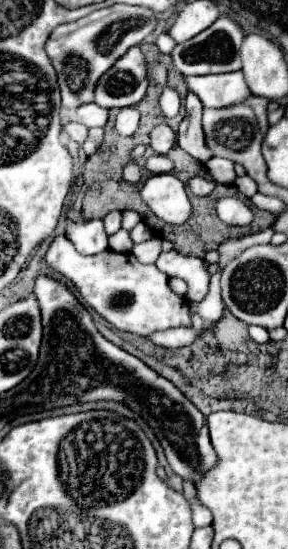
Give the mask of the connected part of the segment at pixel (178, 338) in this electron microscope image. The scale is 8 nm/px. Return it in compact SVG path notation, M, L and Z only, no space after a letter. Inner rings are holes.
M191 313L192 325L187 329L169 329L161 333L149 335L149 341L161 347L185 347L191 345L197 339L203 327L203 320L196 314Z

